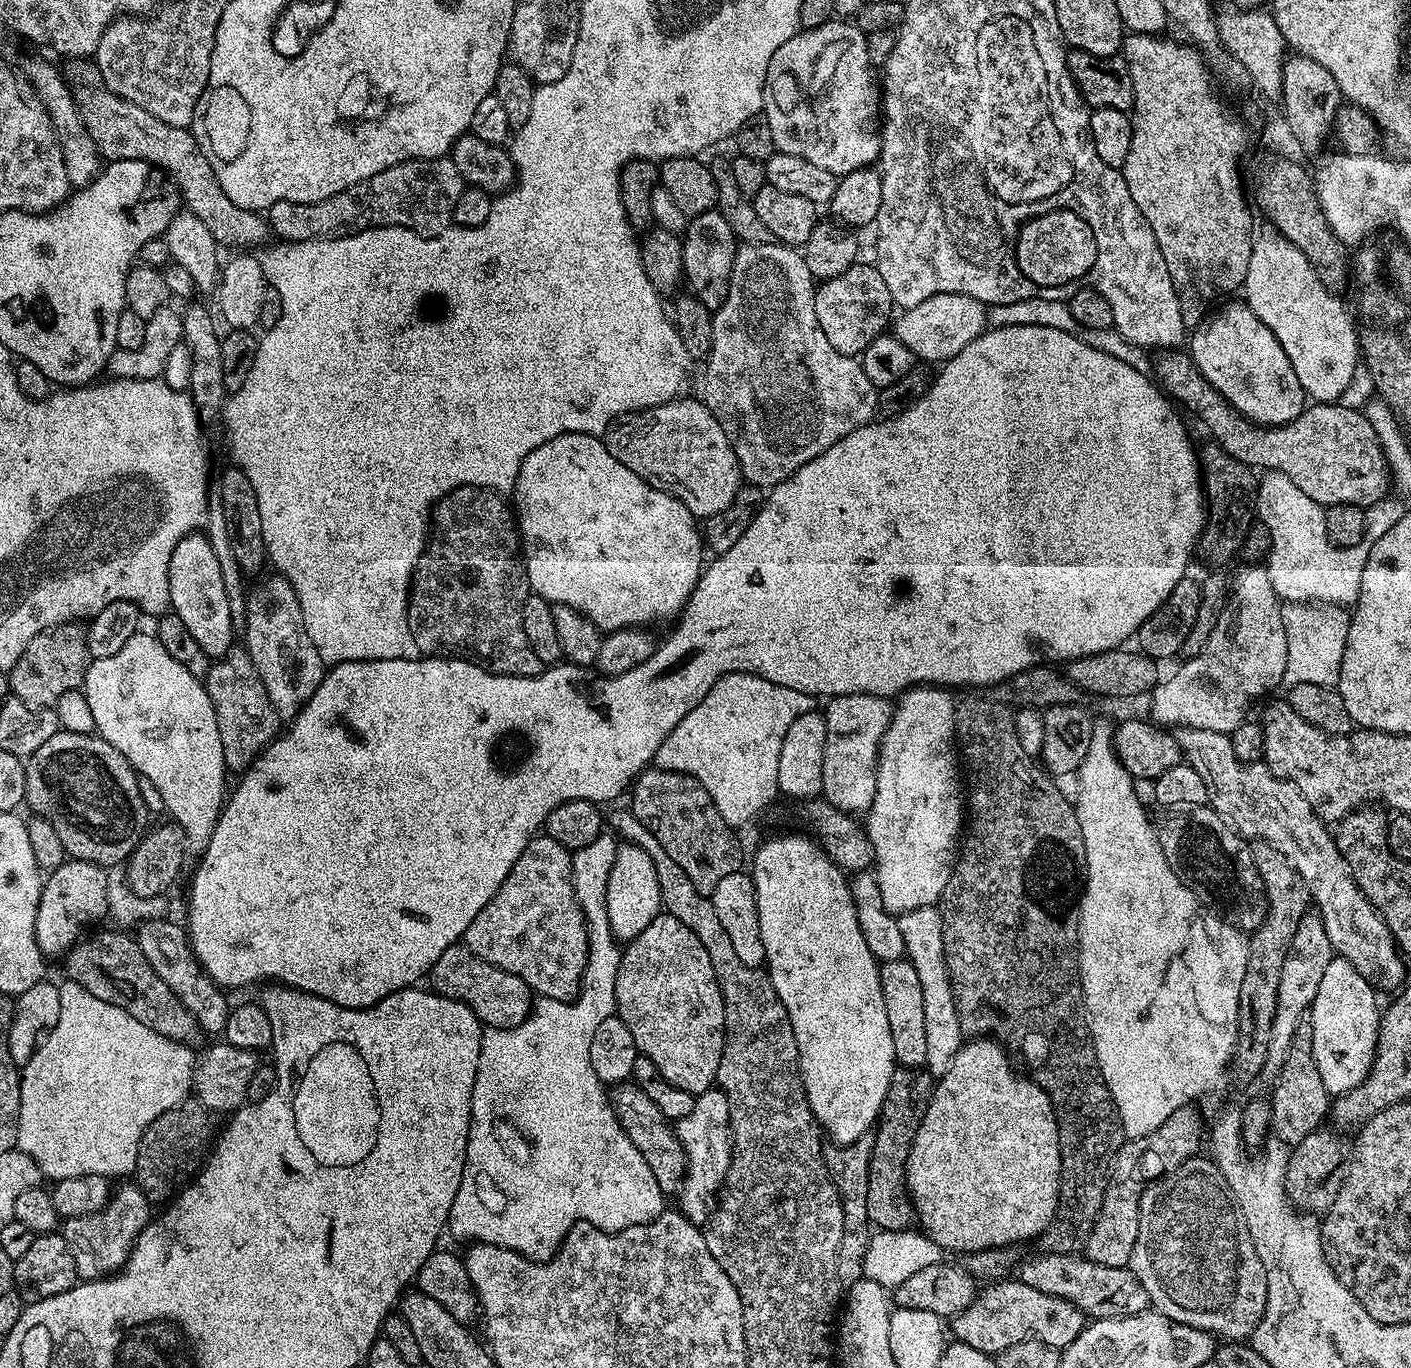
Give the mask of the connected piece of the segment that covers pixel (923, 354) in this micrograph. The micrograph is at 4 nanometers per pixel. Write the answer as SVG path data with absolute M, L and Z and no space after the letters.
M934 294L934 298L926 298L926 302L918 302L918 306L903 309L895 317L894 334L917 361L943 362L954 358L958 350L970 346L970 342L974 342L974 338L983 334L989 324L985 305L978 303L974 298L962 294Z

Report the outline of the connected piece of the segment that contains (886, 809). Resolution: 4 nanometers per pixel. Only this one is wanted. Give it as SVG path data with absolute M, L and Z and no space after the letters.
M917 686L908 689L895 701L892 721L880 743L880 753L876 759L876 793L874 802L866 816L866 831L868 840L872 844L872 859L874 861L874 875L878 882L878 890L882 890L882 902L886 911L893 914L933 907L946 890L946 882L952 873L953 863L958 855L958 841L962 836L962 821L966 816L966 804L962 799L962 784L956 781L958 772L958 748L956 745L956 706L952 700L953 693L940 686Z

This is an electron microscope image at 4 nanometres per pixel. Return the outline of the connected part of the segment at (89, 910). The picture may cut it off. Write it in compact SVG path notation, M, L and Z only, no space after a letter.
M65 859L58 870L47 873L40 890L40 901L38 902L38 914L34 922L34 934L40 947L41 954L45 958L52 956L63 957L72 951L73 944L81 939L84 924L92 924L95 920L100 920L103 916L109 915L108 911L108 878L109 873L98 864L91 864L85 860Z

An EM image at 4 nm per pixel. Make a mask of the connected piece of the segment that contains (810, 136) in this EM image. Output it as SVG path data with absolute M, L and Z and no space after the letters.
M833 18L828 23L817 28L806 28L796 33L790 42L782 42L778 50L774 50L774 58L770 58L766 70L766 82L764 83L764 107L762 115L766 122L770 122L770 134L774 134L774 146L776 151L794 154L798 158L806 158L806 162L814 162L822 166L822 170L830 170L837 178L850 174L859 168L867 168L875 165L880 159L880 129L882 127L882 92L878 87L878 76L872 73L872 56L868 53L869 37L856 27L855 23L844 18Z

